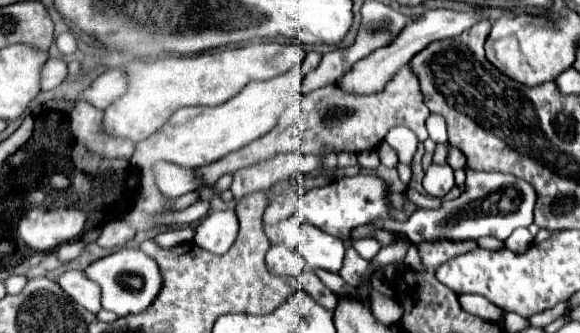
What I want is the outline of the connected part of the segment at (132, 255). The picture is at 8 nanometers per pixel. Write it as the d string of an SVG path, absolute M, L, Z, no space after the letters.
M121 248L105 258L95 260L85 268L85 274L101 286L101 306L117 316L129 316L143 312L161 290L161 270L139 248Z

